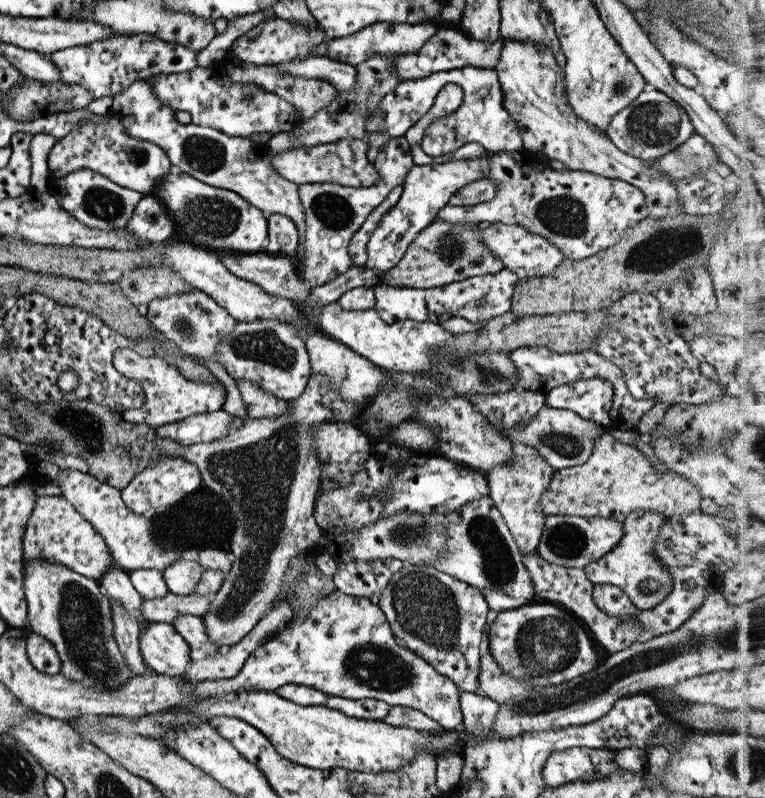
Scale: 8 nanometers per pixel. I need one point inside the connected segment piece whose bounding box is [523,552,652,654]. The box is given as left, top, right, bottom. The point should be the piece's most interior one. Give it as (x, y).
(568, 587)

